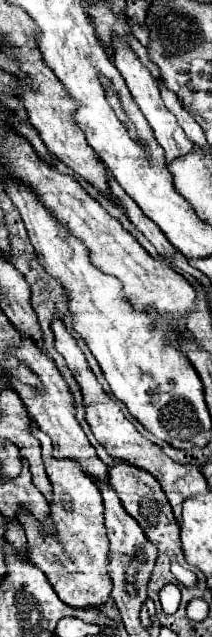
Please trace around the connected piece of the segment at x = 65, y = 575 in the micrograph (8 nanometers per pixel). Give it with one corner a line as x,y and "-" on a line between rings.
38,427
32,429
42,443
42,459
46,473
52,481
54,503
50,505
50,517
56,523
58,535
46,535
40,531
38,521
30,513
20,513
18,519
28,537
30,563
34,563
50,581
58,597
76,609
104,609
110,599
112,579
108,575
108,537
104,527
104,505
102,495
98,495
96,483
82,473
82,469
72,459
54,459
50,437

